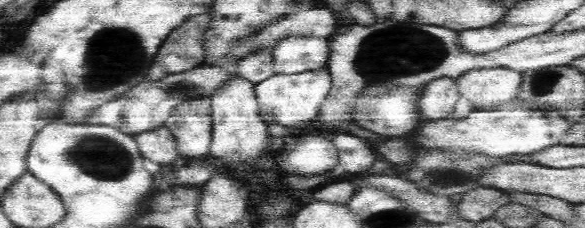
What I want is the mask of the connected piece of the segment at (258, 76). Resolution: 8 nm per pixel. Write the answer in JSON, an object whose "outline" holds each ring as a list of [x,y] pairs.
{"outline":[[[261,49],[253,55],[245,55],[235,63],[233,71],[247,81],[261,83],[275,75],[275,55],[269,49]]]}

